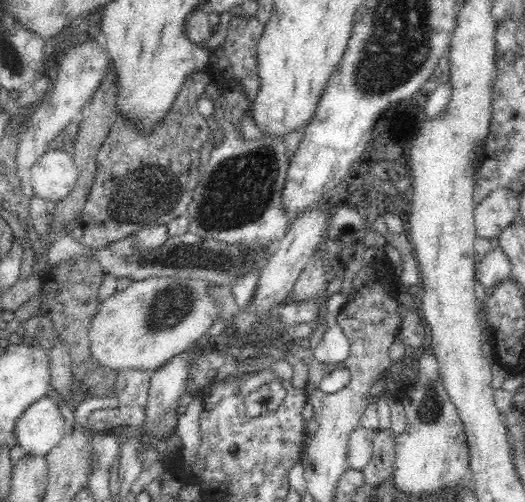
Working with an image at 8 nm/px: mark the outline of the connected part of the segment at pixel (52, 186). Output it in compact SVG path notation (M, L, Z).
M56 147L46 150L31 167L34 195L48 201L60 201L76 185L78 168L72 157Z

